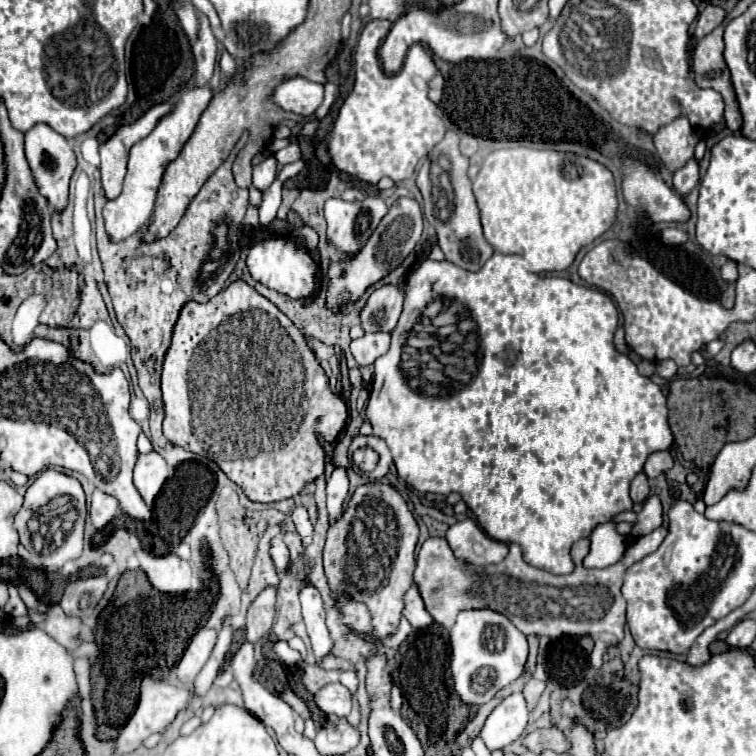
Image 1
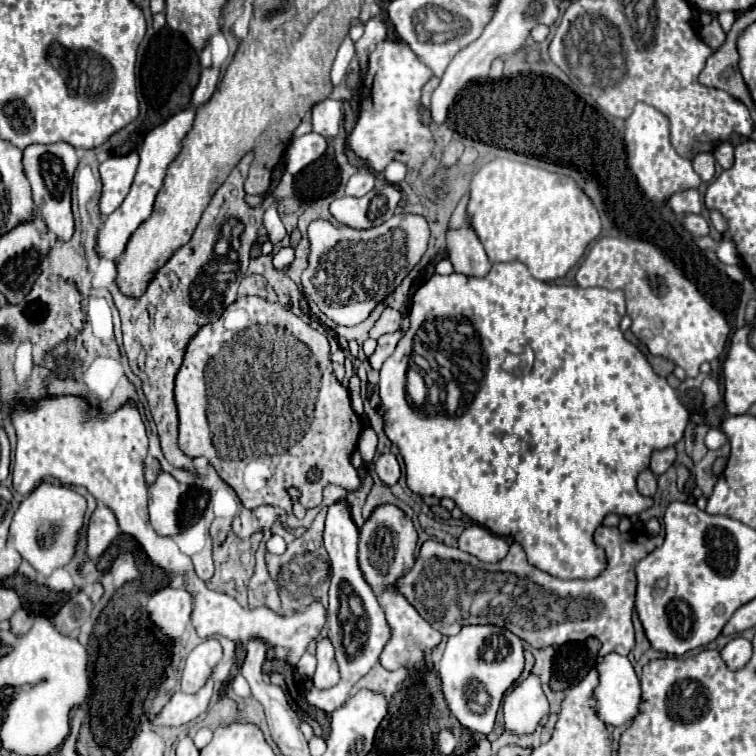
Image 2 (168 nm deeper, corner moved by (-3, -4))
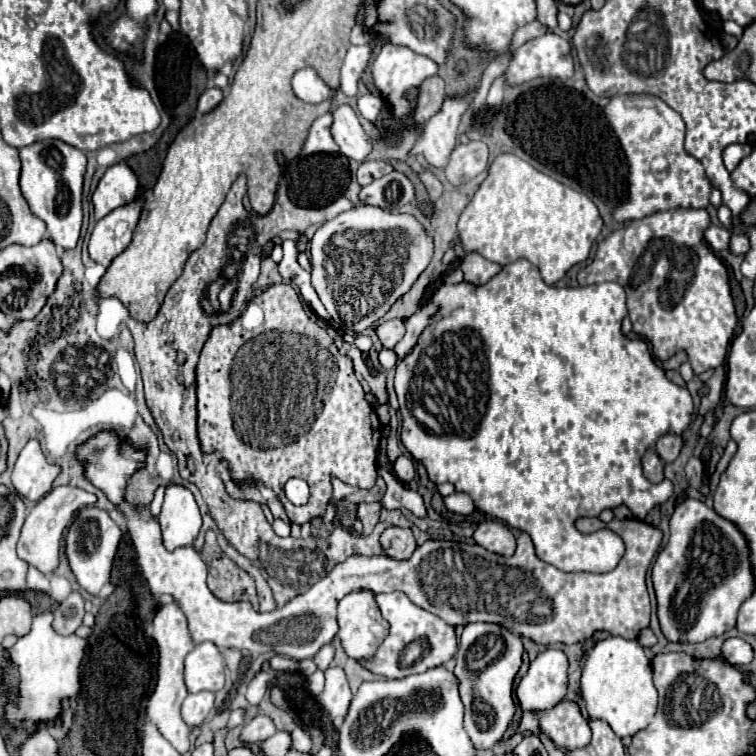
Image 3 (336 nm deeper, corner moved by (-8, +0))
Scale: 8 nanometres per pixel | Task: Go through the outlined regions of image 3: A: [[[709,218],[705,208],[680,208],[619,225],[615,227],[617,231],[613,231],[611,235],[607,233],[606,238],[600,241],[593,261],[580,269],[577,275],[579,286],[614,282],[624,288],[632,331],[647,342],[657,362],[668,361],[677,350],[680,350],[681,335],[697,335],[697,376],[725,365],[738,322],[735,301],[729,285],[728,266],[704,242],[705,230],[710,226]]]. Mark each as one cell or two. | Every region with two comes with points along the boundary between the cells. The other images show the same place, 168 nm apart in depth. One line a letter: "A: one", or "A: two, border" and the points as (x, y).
A: one

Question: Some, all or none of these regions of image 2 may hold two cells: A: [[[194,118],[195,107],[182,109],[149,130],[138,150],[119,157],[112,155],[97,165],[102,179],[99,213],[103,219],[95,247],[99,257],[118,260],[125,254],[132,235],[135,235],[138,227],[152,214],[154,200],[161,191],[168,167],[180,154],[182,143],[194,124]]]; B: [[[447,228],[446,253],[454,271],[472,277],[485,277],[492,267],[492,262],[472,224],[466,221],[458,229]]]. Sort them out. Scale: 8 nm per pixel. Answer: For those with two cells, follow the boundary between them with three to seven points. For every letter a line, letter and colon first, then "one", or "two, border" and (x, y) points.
A: two, border (138, 149), (138, 163), (129, 190), (123, 201), (103, 219)
B: one

